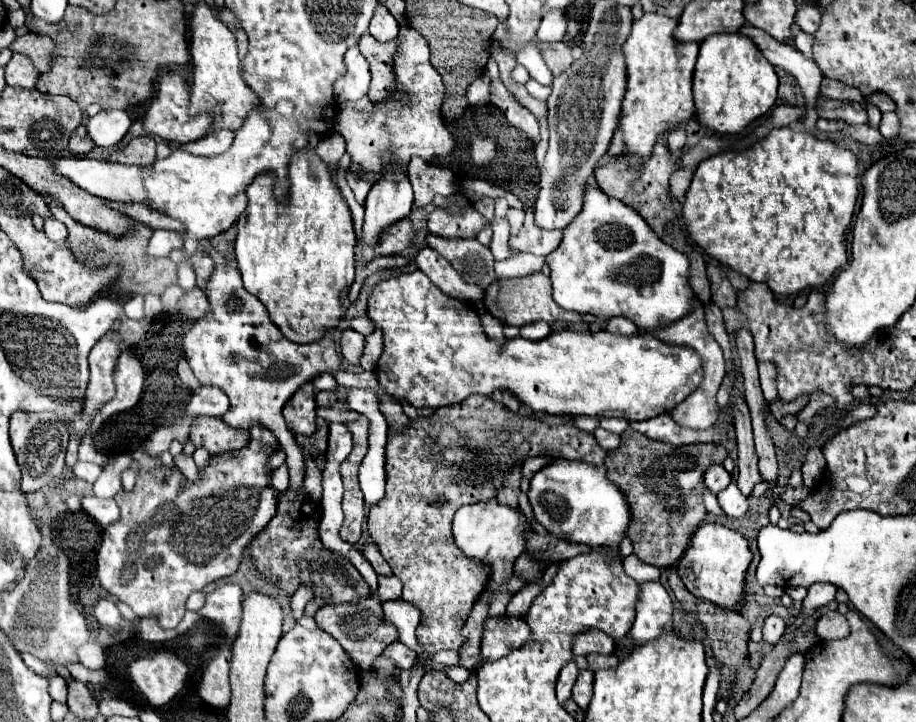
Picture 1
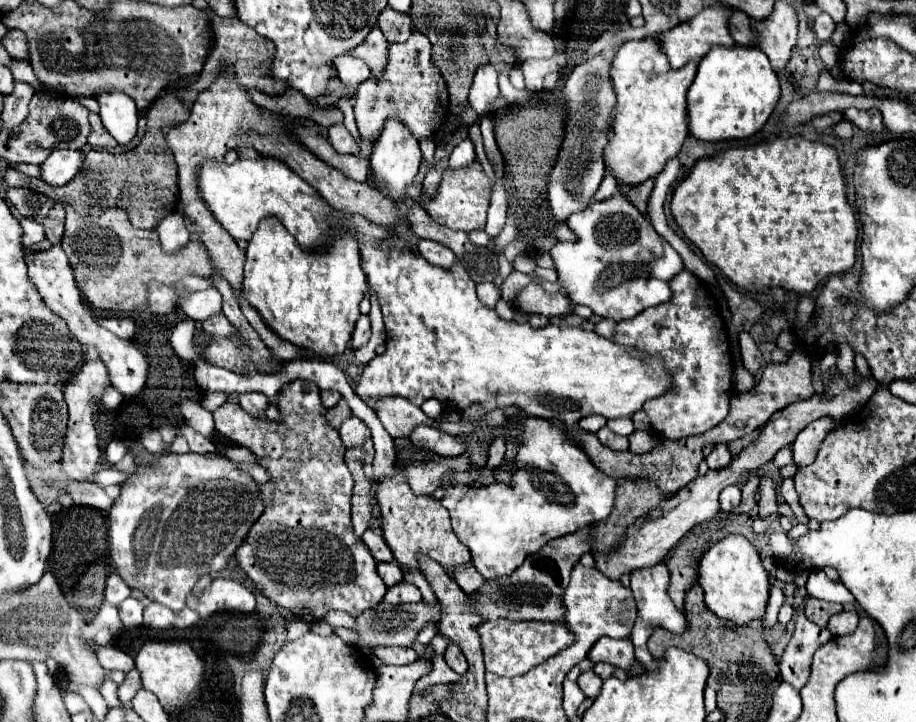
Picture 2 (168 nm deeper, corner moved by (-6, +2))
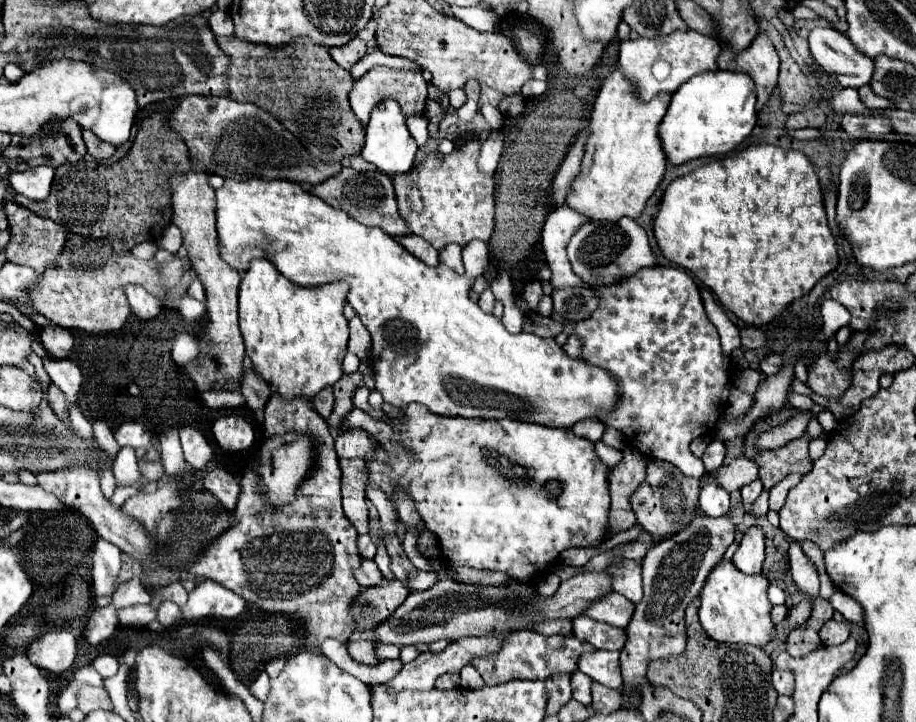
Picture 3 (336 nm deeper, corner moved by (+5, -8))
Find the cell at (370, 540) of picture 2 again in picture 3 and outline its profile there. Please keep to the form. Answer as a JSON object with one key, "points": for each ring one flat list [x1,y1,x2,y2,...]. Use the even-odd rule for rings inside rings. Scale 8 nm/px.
{"points":[[363,534,363,536,359,536,359,554,363,556,363,558,373,558,375,556,375,552,377,552,377,546,373,544,373,540,371,540,371,536,369,534]]}

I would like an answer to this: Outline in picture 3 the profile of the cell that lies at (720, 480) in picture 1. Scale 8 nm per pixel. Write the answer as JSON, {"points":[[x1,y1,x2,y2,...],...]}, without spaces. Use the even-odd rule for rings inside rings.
{"points":[[713,440,707,446,707,450,705,450,701,460,703,460,707,472,715,472,723,464,723,458,725,458,725,444,721,440]]}

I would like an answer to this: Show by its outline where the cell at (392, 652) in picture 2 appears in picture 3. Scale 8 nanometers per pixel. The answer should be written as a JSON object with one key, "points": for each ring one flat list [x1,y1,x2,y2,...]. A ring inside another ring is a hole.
{"points":[[347,642,347,652,353,660,367,664,367,666,375,666,377,658,373,656,373,646,369,642]]}

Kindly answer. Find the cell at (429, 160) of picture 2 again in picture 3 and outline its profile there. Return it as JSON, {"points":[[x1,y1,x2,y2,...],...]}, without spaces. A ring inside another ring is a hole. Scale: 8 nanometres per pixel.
{"points":[[409,116,407,118,407,126,409,126,409,132,413,134,413,138,417,140,419,146,423,146,429,138,429,132,427,132,427,124,429,124,429,118,427,116]]}

